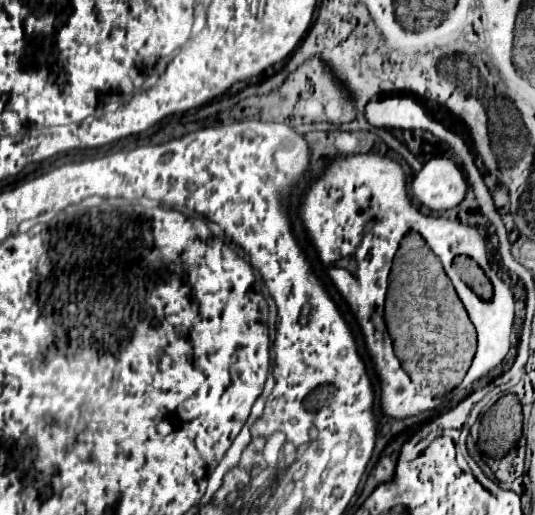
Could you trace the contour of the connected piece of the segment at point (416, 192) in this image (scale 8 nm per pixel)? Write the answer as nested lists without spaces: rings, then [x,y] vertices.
[[[444,155],[432,157],[410,182],[410,194],[428,210],[450,210],[458,206],[466,196],[466,178],[458,164]]]

